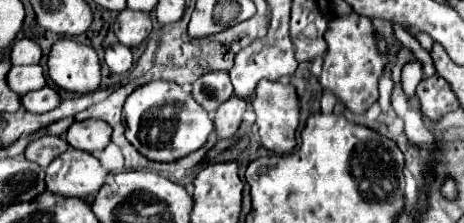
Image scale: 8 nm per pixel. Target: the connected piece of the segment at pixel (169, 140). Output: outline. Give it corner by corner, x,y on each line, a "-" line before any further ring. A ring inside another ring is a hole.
154,81
136,89
124,105
124,127
130,143
152,161
176,161
200,149
214,129
210,115
174,83

